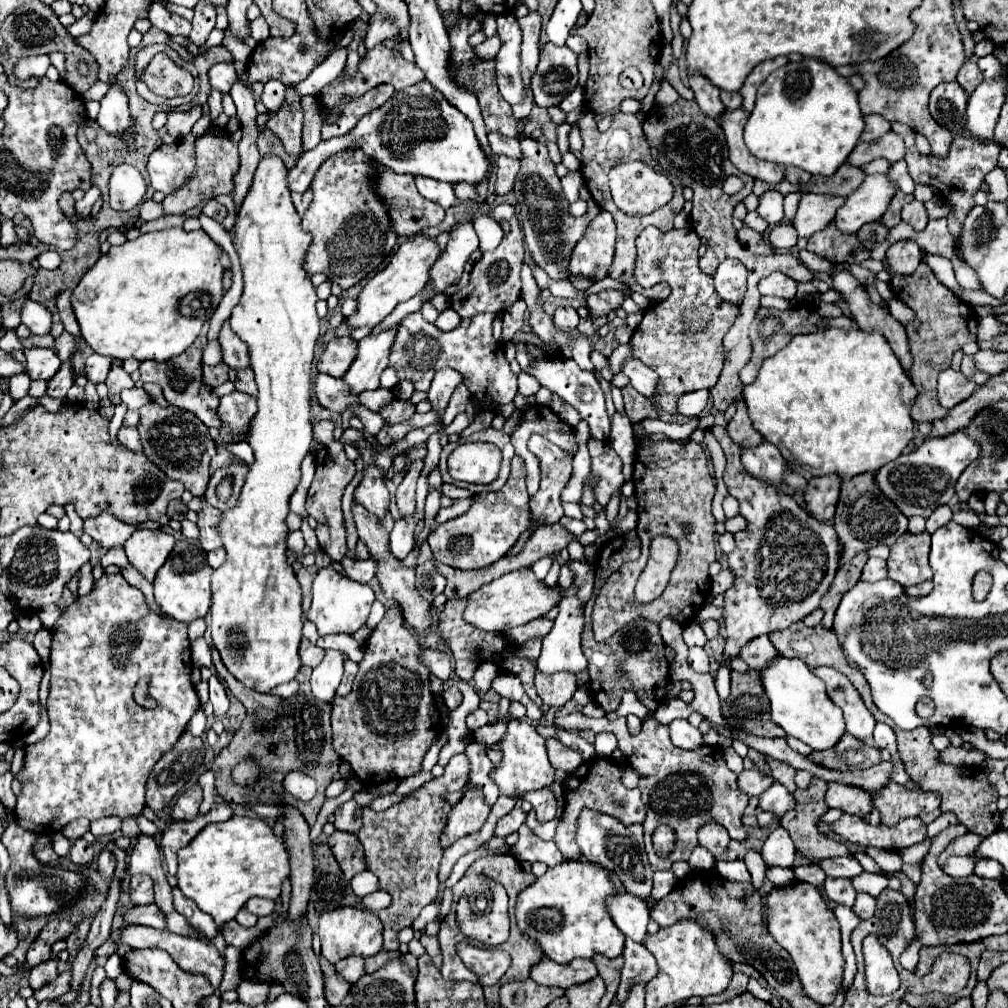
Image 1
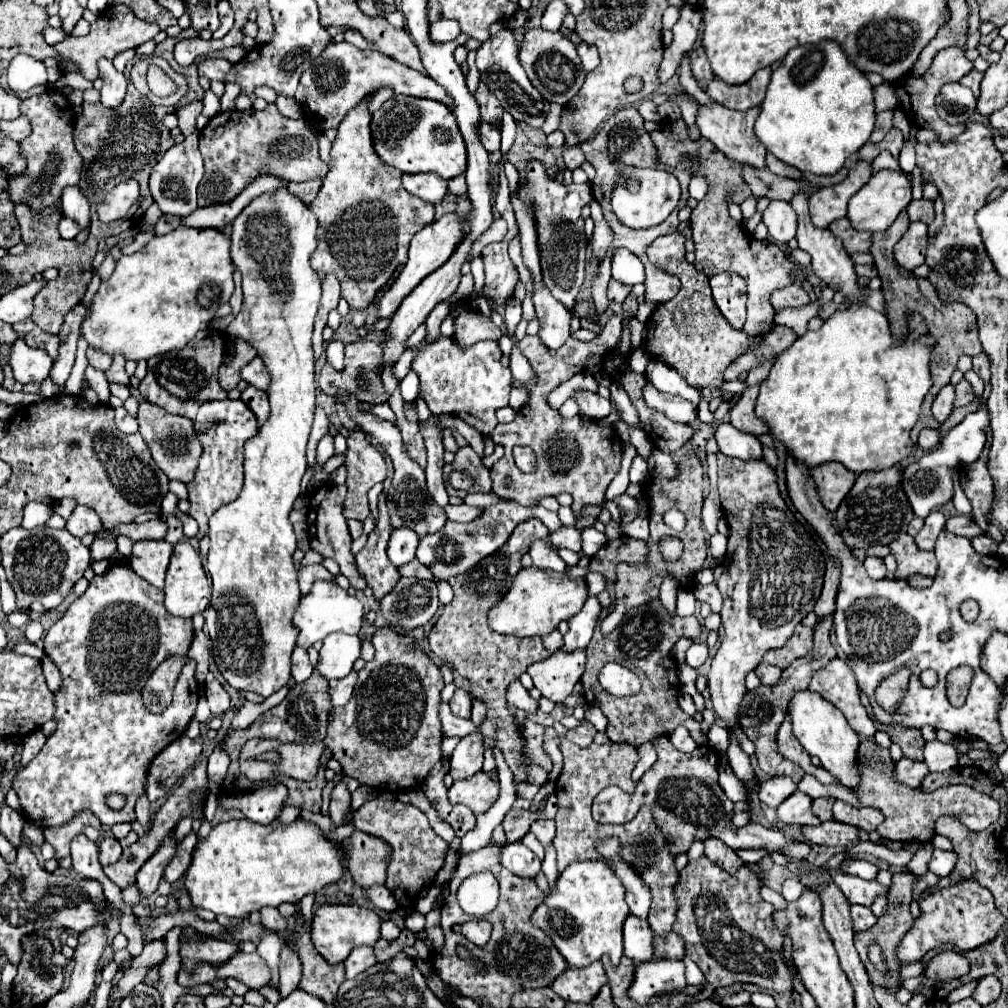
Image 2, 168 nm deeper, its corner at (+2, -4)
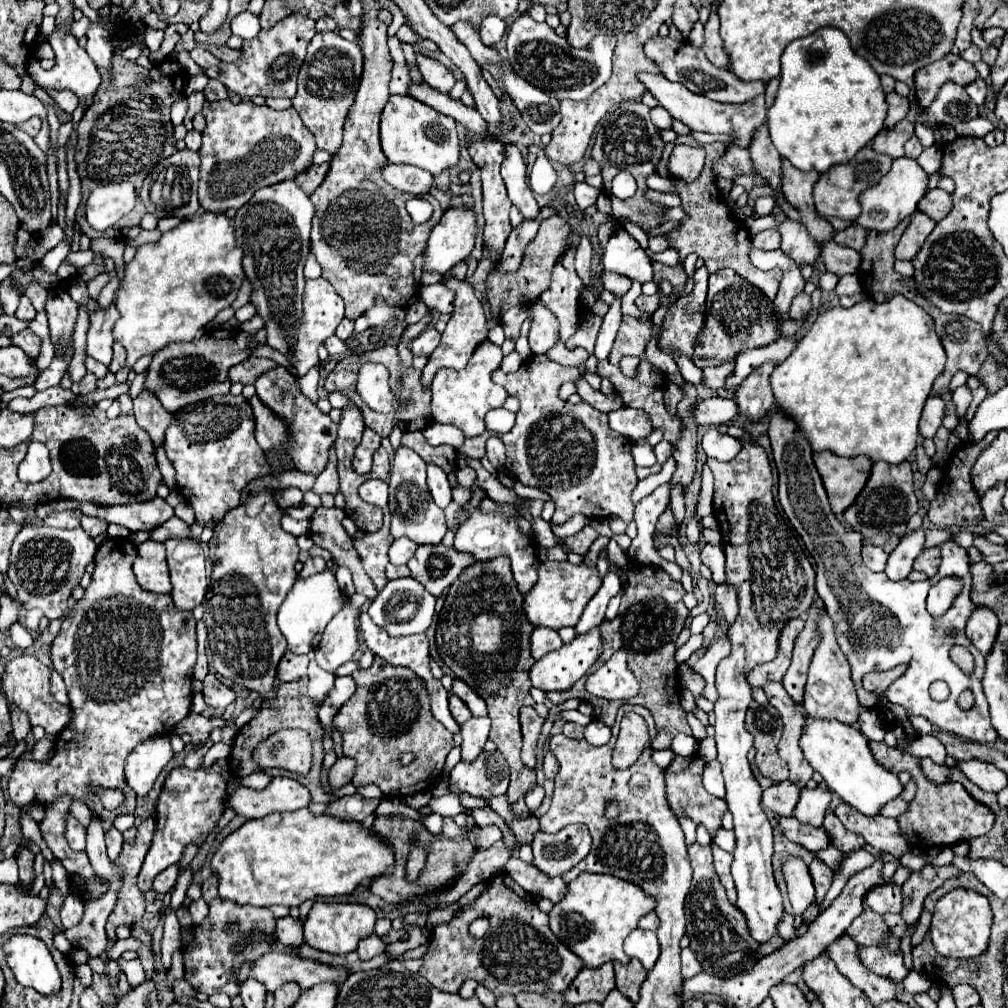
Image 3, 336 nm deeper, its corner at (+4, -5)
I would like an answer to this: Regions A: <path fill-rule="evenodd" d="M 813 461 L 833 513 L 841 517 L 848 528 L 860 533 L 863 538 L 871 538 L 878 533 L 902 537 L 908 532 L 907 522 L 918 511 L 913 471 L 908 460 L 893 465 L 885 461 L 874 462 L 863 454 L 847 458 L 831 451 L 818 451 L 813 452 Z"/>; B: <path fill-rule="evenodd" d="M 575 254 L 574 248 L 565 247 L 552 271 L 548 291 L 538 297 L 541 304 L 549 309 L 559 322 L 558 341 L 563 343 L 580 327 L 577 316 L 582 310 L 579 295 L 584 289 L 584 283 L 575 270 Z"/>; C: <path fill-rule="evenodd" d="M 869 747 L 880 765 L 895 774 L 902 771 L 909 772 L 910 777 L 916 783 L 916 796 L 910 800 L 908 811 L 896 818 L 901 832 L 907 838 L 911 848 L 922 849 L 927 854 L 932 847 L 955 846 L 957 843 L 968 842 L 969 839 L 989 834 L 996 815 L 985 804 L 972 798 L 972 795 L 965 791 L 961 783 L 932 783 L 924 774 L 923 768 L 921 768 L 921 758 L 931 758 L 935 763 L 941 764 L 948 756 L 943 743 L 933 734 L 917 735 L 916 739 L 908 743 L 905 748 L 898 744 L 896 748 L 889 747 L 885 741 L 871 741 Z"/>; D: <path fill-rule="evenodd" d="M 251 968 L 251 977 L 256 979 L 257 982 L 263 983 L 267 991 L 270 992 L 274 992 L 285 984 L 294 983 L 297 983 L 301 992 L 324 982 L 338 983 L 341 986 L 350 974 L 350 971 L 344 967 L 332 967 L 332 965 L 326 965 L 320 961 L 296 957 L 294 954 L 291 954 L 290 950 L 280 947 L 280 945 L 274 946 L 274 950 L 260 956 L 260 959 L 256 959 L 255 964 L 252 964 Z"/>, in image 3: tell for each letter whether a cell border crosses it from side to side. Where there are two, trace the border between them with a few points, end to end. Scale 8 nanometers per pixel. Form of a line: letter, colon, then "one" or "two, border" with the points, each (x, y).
A: two, border (874, 462), (865, 485), (841, 516)
B: one
C: two, border (896, 747), (898, 750), (904, 749), (908, 753), (920, 758)
D: one

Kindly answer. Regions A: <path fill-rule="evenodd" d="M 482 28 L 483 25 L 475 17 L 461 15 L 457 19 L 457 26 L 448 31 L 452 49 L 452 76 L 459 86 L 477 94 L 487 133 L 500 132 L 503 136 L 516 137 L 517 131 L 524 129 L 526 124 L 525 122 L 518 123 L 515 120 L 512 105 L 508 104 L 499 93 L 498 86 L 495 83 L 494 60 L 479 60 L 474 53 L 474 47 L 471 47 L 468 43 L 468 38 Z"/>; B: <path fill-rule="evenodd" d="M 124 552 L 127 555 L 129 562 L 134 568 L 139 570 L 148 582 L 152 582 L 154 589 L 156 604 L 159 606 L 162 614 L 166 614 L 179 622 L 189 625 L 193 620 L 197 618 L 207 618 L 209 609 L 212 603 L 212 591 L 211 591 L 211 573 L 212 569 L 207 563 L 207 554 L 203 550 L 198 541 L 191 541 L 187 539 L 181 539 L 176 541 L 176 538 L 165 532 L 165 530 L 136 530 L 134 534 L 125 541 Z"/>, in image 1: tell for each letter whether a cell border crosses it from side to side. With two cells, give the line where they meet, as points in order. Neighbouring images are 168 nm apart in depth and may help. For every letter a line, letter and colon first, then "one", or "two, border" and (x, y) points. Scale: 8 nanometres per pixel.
A: one
B: two, border (176, 541), (164, 562), (152, 582)

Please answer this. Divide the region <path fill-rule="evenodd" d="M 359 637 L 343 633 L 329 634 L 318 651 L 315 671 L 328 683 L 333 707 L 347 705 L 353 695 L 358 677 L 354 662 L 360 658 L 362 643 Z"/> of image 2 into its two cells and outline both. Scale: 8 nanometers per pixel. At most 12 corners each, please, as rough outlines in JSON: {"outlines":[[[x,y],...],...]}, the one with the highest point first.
{"outlines":[[[343,633],[325,637],[315,671],[327,682],[347,677],[362,641]],[[358,671],[328,681],[333,707],[349,703]]]}

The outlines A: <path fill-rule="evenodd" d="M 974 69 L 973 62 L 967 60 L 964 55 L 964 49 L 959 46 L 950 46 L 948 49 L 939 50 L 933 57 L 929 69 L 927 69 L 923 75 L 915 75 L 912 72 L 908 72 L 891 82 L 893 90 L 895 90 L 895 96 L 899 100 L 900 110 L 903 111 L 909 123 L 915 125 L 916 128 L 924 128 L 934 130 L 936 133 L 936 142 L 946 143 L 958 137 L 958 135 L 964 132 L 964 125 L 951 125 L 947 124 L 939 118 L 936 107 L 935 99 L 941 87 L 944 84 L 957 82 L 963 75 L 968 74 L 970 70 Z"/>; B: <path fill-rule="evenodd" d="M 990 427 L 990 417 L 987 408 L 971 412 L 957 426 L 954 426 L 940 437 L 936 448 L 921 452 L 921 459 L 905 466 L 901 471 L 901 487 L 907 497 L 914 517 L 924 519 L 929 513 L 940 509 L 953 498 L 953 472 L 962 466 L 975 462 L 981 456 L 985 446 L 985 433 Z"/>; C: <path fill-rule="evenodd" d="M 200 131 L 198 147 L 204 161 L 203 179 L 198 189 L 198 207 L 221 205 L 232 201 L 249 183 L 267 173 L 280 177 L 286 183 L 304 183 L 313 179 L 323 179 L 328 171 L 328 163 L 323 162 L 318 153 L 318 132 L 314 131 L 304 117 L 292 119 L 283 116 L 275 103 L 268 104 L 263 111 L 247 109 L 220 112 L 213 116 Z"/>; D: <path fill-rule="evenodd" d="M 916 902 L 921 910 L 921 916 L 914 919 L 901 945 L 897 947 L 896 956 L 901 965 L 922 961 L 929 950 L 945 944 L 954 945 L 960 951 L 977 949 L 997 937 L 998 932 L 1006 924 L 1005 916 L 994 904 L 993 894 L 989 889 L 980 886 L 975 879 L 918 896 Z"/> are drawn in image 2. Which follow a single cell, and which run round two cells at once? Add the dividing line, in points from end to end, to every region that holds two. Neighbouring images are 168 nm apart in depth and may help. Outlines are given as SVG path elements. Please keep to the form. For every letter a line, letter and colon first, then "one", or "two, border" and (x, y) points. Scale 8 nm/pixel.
A: one
B: one
C: one
D: one

